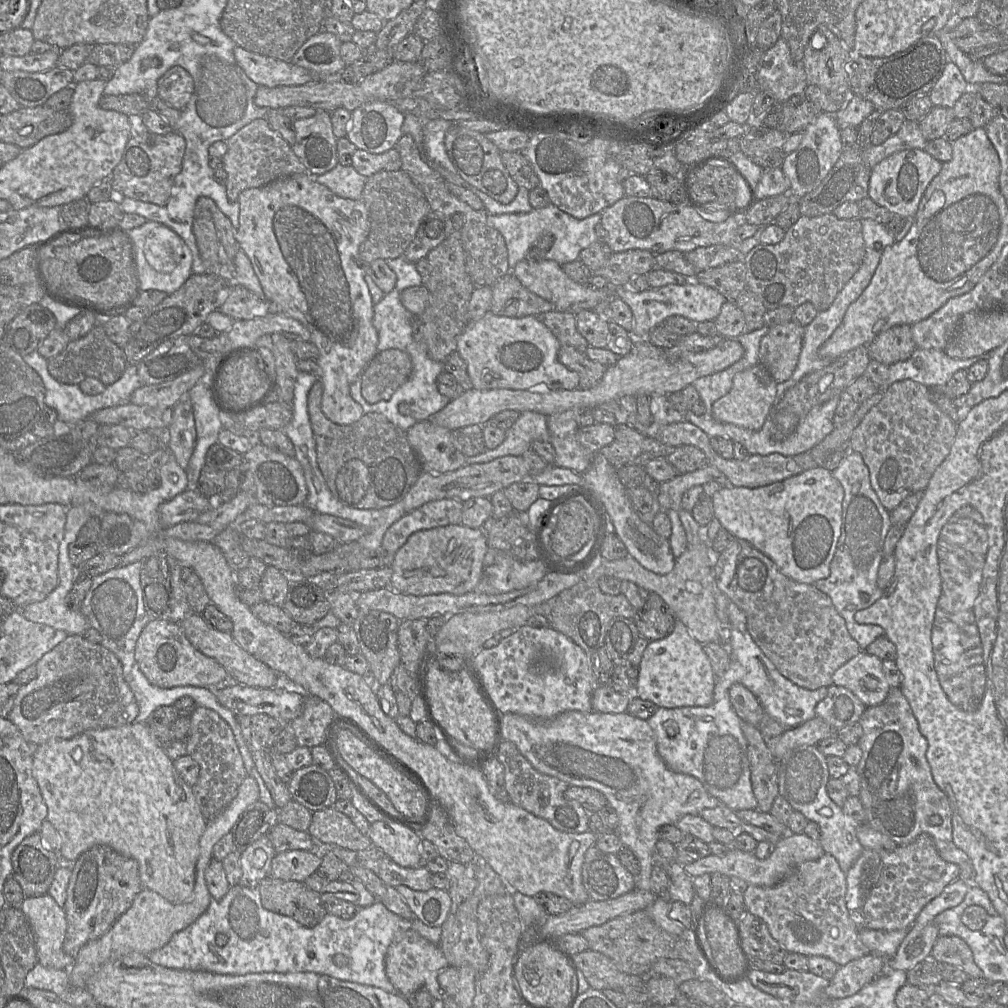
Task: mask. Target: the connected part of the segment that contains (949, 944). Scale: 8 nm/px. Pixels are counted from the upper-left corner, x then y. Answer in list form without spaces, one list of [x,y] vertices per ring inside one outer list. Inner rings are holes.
[[[939,936],[932,948],[931,957],[964,970],[970,978],[983,977],[982,970],[974,961],[968,944],[958,936]]]

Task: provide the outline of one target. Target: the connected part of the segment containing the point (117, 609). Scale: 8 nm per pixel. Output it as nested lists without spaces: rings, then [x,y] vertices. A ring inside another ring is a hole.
[[[135,562],[127,566],[113,568],[95,577],[79,608],[89,622],[90,628],[96,629],[101,635],[101,644],[111,651],[122,665],[124,679],[133,692],[139,707],[139,713],[134,722],[144,723],[157,708],[172,706],[179,698],[188,696],[194,700],[197,707],[214,710],[229,724],[241,753],[247,775],[250,776],[255,763],[243,738],[237,716],[218,702],[213,692],[214,688],[194,686],[178,686],[169,689],[160,688],[150,684],[139,669],[134,657],[134,649],[143,628],[151,620],[143,603],[140,571],[141,562]]]

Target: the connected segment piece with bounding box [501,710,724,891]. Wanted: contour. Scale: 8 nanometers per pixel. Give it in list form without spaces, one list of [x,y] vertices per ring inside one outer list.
[[[572,710],[572,711],[566,711],[561,714],[558,714],[557,716],[551,719],[543,719],[543,720],[532,719],[513,713],[501,712],[501,719],[502,719],[503,740],[508,740],[513,742],[517,746],[520,753],[532,764],[532,766],[536,770],[538,770],[543,774],[556,777],[569,784],[569,786],[590,787],[604,794],[608,803],[617,812],[619,818],[619,824],[616,832],[617,835],[619,836],[622,844],[628,847],[629,849],[631,849],[639,861],[640,872],[637,876],[635,876],[635,889],[637,890],[651,891],[650,878],[653,869],[653,851],[654,851],[654,846],[659,839],[658,832],[661,827],[665,825],[674,825],[679,821],[679,819],[681,819],[683,816],[687,814],[699,815],[704,809],[715,808],[724,805],[719,799],[710,795],[697,778],[688,774],[683,774],[671,770],[665,764],[665,762],[662,760],[662,758],[658,753],[656,738],[648,721],[632,716],[627,712],[602,713],[602,712],[592,711],[589,713],[585,713],[577,710]]]

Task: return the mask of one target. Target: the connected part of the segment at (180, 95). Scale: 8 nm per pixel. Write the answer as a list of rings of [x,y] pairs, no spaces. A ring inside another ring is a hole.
[[[181,66],[167,70],[157,82],[158,96],[177,110],[185,108],[194,90],[191,75]]]

